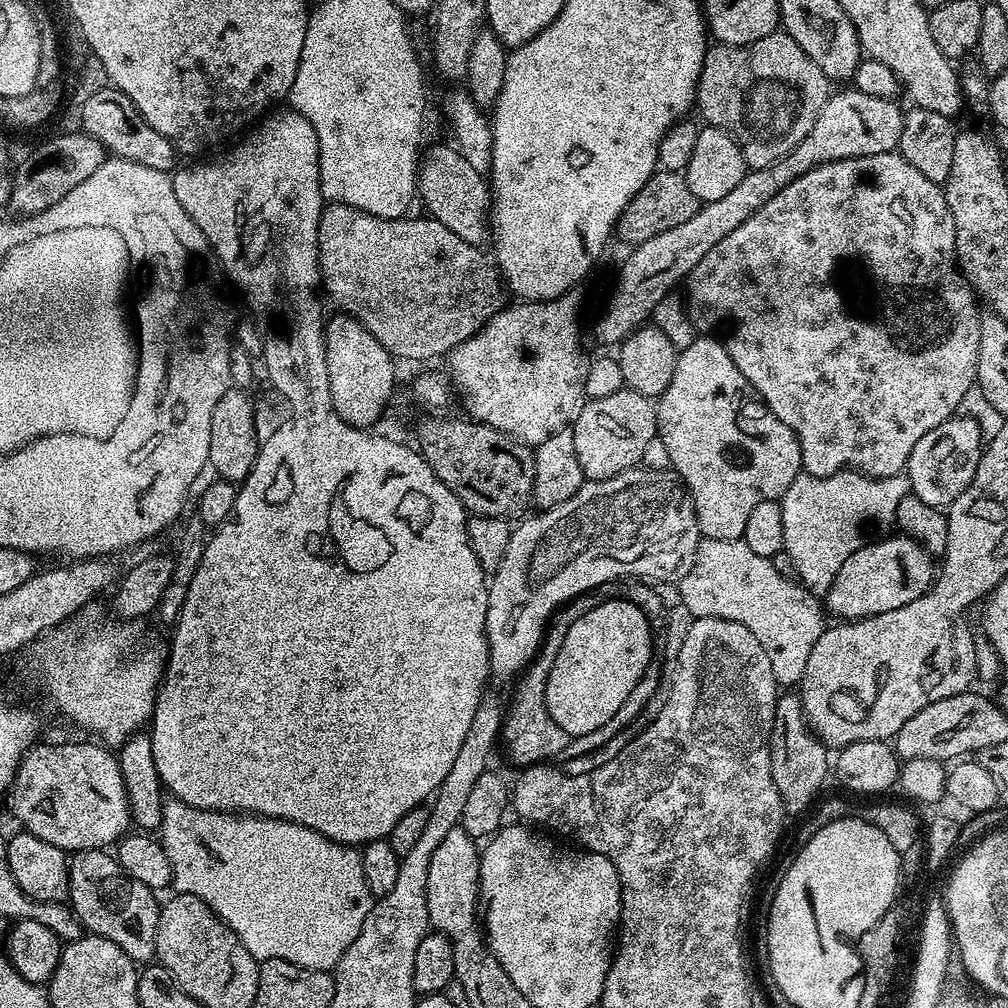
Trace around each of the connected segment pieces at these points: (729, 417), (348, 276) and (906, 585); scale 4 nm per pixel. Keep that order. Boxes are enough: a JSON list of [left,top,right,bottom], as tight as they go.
[[655,335,801,540],[318,202,506,360],[822,540,914,621]]

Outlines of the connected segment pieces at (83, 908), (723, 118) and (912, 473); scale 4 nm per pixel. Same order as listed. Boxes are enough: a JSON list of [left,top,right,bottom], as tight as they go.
[[67,848,160,962],[696,30,830,169],[905,416,984,509]]

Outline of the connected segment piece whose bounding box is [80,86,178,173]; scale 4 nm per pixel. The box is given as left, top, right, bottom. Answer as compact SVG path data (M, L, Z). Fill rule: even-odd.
M107 86L87 100L81 112L80 126L117 159L167 173L171 173L177 167L178 153L172 143L150 127L129 96L116 88Z

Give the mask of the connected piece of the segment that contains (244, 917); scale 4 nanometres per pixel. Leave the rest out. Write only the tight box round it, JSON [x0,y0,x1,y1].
[158,798,374,970]

